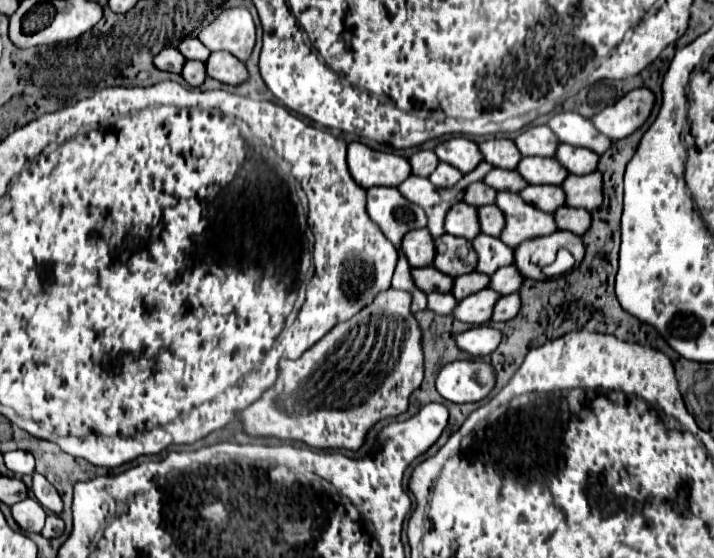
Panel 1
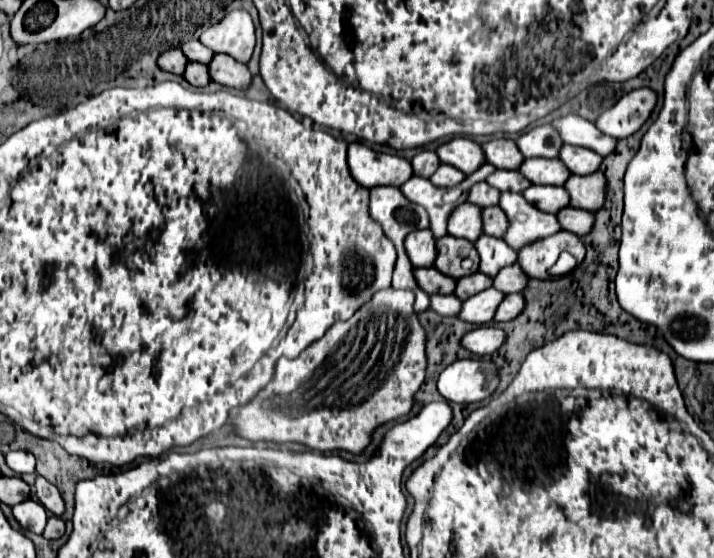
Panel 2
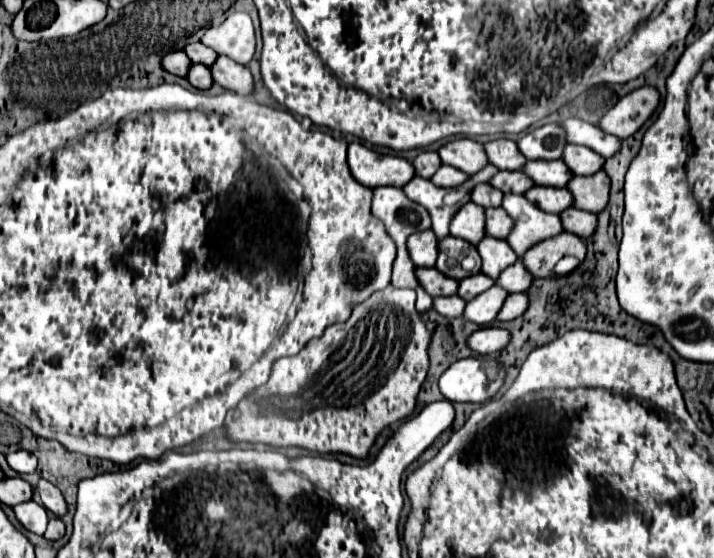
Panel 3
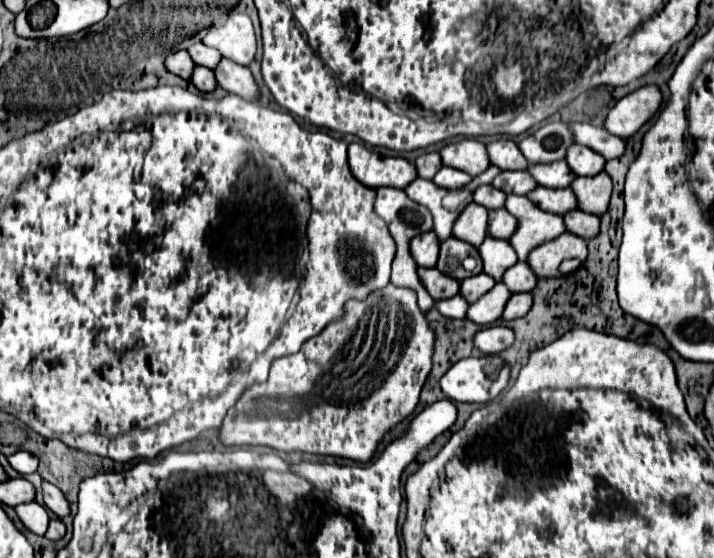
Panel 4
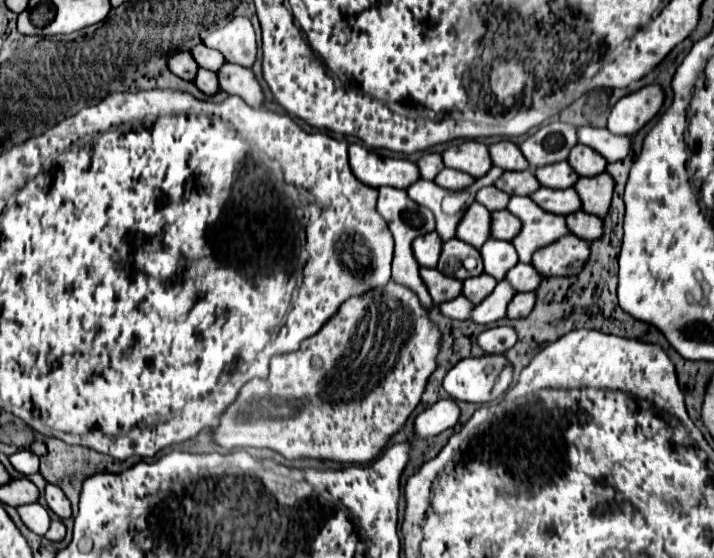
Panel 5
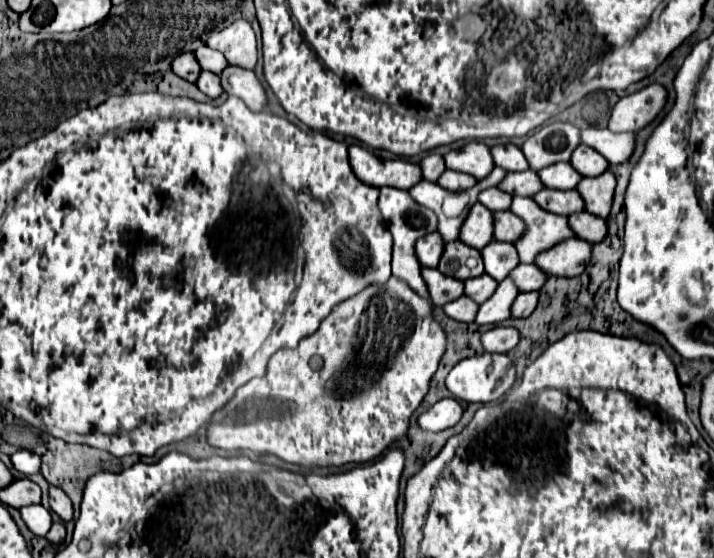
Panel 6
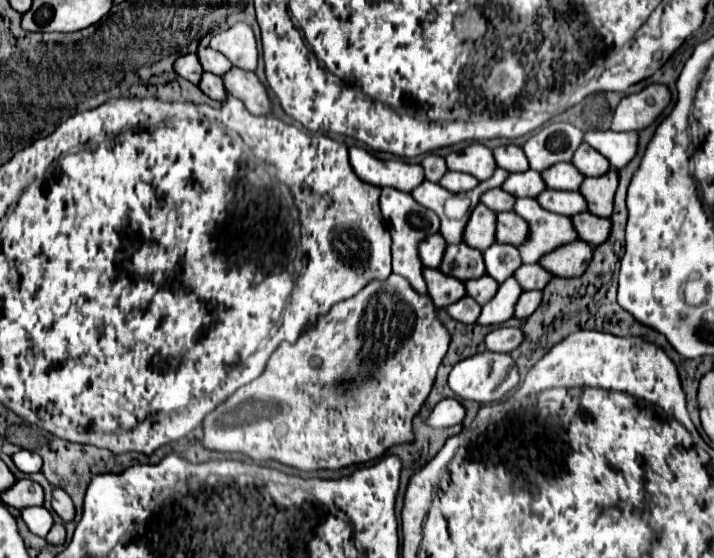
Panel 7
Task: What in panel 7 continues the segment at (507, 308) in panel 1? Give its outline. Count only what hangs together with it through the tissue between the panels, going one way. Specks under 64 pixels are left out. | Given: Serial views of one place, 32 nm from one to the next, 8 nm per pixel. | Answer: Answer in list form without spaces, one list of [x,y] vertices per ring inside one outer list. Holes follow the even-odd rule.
[[[538,290],[524,292],[516,304],[516,318],[528,318],[540,306],[540,296],[542,296],[542,292],[538,292]]]

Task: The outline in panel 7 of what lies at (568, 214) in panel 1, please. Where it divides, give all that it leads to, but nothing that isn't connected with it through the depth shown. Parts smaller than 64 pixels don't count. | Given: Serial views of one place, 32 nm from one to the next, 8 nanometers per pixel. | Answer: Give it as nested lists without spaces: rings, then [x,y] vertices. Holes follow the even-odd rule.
[[[590,212],[572,216],[572,222],[574,222],[574,228],[576,228],[580,240],[594,244],[594,246],[600,246],[604,240],[608,240],[608,232],[612,228],[610,218],[598,218]]]

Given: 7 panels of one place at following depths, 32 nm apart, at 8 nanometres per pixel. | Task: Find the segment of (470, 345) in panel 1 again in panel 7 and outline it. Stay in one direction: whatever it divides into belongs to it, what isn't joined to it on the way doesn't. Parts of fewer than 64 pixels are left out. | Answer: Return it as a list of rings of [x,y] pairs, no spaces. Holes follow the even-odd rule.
[[[496,328],[486,336],[486,348],[492,352],[512,352],[524,342],[524,332],[520,328]]]

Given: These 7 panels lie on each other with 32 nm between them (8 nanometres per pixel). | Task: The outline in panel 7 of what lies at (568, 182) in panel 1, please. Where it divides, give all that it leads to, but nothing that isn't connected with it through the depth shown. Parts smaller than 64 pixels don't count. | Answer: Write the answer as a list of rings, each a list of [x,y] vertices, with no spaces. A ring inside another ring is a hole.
[[[610,168],[600,178],[586,178],[580,186],[582,196],[588,202],[588,210],[594,216],[608,218],[614,208],[614,194],[618,188],[618,170]]]

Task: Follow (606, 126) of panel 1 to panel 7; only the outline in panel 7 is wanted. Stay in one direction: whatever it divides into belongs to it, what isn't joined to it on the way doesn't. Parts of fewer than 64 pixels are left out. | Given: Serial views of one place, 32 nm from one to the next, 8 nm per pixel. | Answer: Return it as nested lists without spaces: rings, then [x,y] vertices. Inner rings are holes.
[[[650,84],[642,92],[624,98],[612,120],[612,130],[626,132],[626,130],[644,130],[648,128],[670,104],[670,90],[662,84]]]

